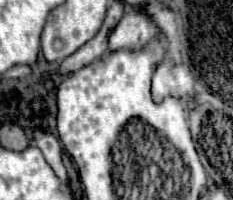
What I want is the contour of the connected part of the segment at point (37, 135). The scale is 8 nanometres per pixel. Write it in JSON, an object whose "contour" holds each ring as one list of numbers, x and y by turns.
{"contour":[[34,129,34,145,40,147,40,151,44,153,46,161,54,169,56,177,62,179,62,181,68,181,68,173,66,173,66,167,62,163,60,141,54,135,50,135,48,131,44,131,44,129]]}

